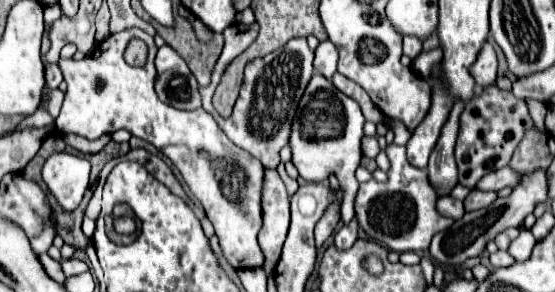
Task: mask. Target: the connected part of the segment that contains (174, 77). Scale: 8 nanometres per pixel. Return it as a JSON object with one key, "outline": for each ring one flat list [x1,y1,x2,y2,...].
{"outline":[[162,46,156,54,156,70,156,92,162,102,180,110,202,108,198,82,176,50]]}

